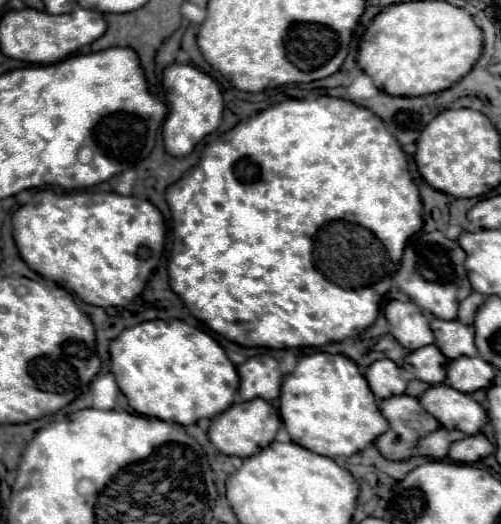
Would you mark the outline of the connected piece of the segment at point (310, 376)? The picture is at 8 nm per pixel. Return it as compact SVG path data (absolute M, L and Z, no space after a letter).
M330 353L298 359L294 371L282 383L280 417L294 443L326 457L350 457L372 445L388 429L388 421L380 415L376 397L356 363L344 355Z

